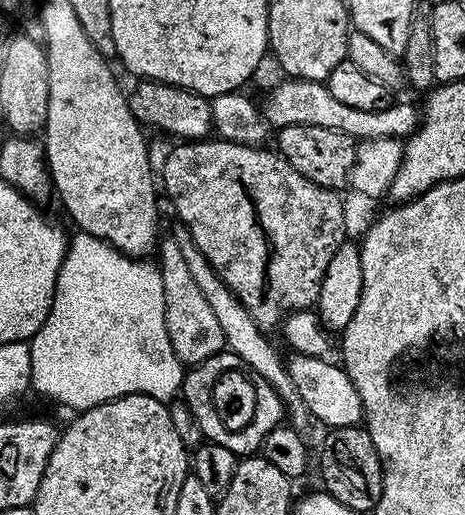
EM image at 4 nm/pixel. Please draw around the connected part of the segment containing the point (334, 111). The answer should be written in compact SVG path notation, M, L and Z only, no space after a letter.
M283 80L280 86L271 90L267 103L262 103L261 113L268 127L280 126L320 126L333 128L337 132L345 132L350 138L369 142L382 138L398 138L406 140L419 129L421 110L411 102L392 101L389 108L364 112L361 108L348 108L328 92L326 85L321 82L300 82L298 80Z

